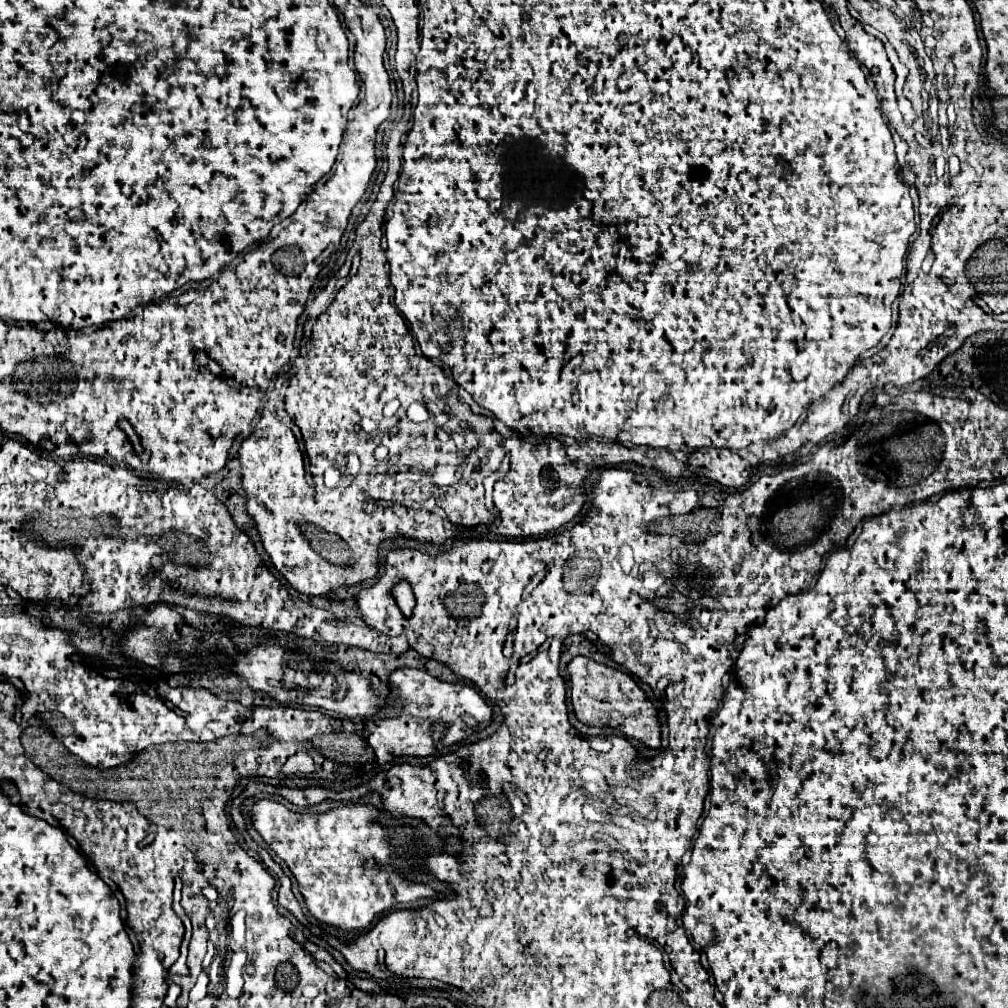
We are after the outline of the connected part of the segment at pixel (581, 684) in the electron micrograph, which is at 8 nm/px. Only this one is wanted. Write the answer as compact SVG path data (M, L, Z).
M580 655L570 661L568 671L572 683L572 705L580 723L590 727L610 727L616 729L626 739L644 741L644 745L652 749L660 747L658 711L628 673L600 665Z

